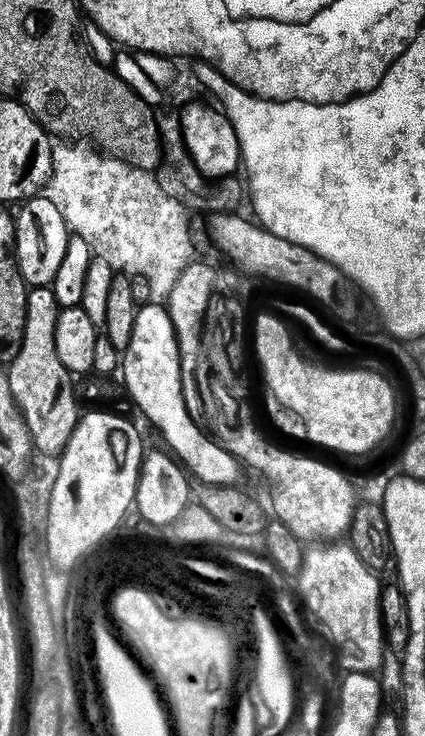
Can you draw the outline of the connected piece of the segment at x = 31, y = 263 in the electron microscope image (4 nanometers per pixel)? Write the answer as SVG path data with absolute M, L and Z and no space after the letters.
M41 194L25 203L19 209L16 221L16 261L20 273L29 289L46 288L55 285L58 274L68 261L70 231L61 212L61 205L55 199L47 200Z

